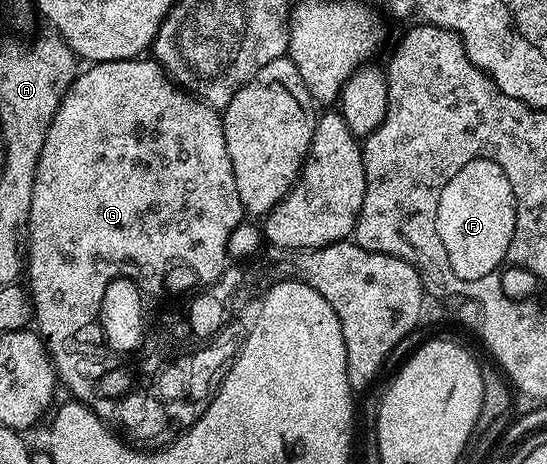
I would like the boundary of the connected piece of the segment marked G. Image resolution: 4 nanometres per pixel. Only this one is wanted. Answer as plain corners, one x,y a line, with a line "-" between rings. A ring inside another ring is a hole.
138,58
136,60
112,60
111,62
99,62
98,64
90,63
86,70
78,71
77,77
73,79
73,85
67,90
67,94
61,97
61,105
59,110
55,110
55,118
51,122
51,126
45,135
43,142
43,150
39,154
39,162
35,170
35,182
33,183
33,193
31,194
31,210
29,211
29,222
27,225
27,276
29,272
29,284
27,283
27,291
33,302
33,320
35,321
35,331
38,336
45,341
46,348
50,353
64,353
67,345
75,336
79,335
89,323
93,324
98,319
100,304
103,302
104,291
113,279
119,276
127,276
133,278
142,278
148,272
164,269
170,262
186,263
199,274
201,284
208,286
216,284
227,271
225,260
229,256
229,239
231,234
242,224
243,217
246,215
245,207
241,204
239,198
239,186
235,186
235,170
231,170
231,154
227,154
227,138
223,134
223,116
216,108
212,108
210,104
206,104
204,100
190,94
186,89
174,84
173,79
167,75
165,69
152,58

